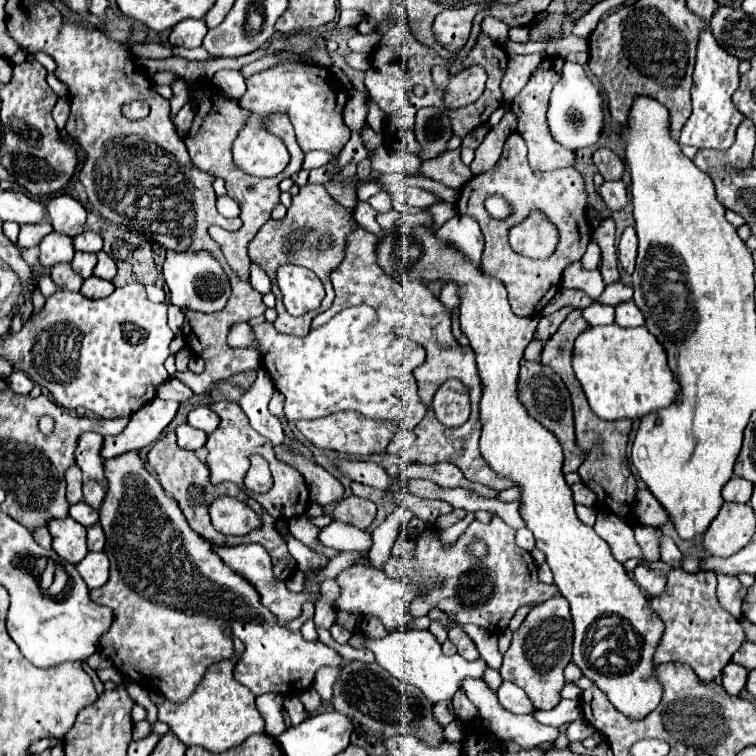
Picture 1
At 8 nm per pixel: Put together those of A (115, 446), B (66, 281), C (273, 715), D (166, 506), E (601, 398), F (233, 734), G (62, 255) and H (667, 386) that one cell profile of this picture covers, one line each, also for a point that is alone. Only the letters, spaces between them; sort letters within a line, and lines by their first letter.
A
B
C
D
E H
F
G

